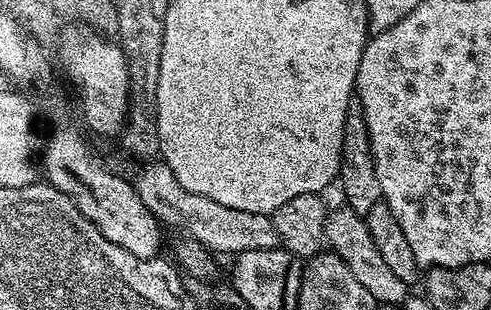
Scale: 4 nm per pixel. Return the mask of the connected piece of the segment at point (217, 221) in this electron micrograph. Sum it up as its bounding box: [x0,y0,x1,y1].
[134,161,278,255]

